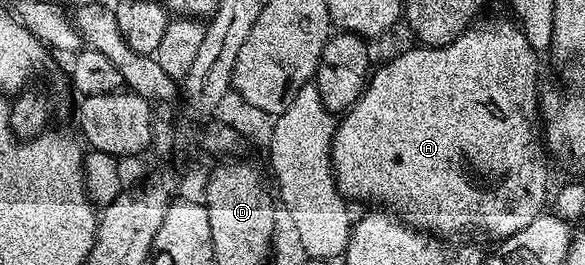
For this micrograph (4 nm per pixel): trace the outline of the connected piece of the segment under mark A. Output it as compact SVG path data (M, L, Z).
M499 20L495 24L495 28L475 28L476 26L468 27L466 32L461 33L456 40L452 40L449 44L444 44L441 48L432 48L430 46L414 46L408 52L403 52L400 56L392 58L388 64L383 64L379 69L377 67L366 81L366 87L359 96L359 100L346 112L342 113L341 119L335 125L335 137L331 143L331 168L335 171L335 184L339 187L339 193L348 201L354 200L372 200L372 205L382 206L384 209L390 210L397 214L398 219L404 224L418 228L436 238L448 238L447 236L463 236L459 238L467 238L470 232L484 232L487 236L492 236L492 241L498 242L505 240L507 237L517 234L517 230L525 230L525 226L529 226L529 222L533 222L538 216L544 215L545 208L543 203L548 203L549 192L547 196L547 160L549 161L548 153L545 151L545 141L541 135L541 113L539 110L539 97L541 95L541 83L539 84L539 58L540 53L529 44L528 38L523 33L523 29L518 23L506 24L505 21Z

